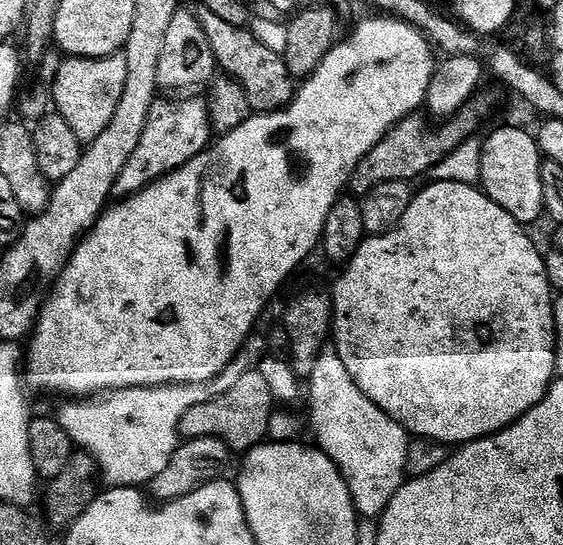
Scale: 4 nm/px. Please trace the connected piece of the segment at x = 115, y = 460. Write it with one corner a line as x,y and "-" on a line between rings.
259,336
248,339
243,351
236,355
236,358
218,377
202,384
184,384
183,386
143,386
142,388
126,388
125,390
114,390
105,392
99,396
92,396
84,400
64,400
60,411
54,414
56,421
66,428
73,447
79,448
83,453
94,456
98,464
103,481
109,487
113,486
134,486
137,488
147,487
158,476
158,472
166,469
166,464
174,456
174,452
182,445
180,425
182,416
194,404
207,402
210,398
216,398
219,394
226,393
248,370
253,369
260,359
265,357
266,342

